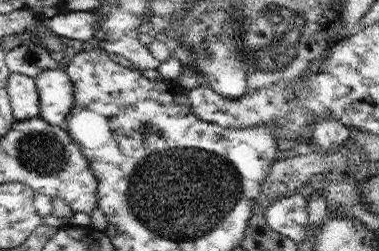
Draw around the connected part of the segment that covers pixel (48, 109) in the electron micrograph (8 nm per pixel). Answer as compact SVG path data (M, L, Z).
M63 67L47 69L36 76L40 113L47 123L65 126L67 113L74 103L73 83Z

